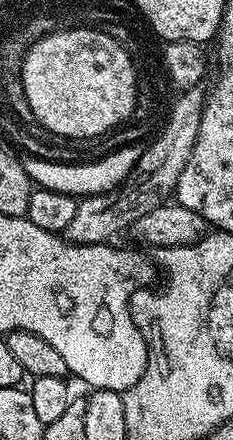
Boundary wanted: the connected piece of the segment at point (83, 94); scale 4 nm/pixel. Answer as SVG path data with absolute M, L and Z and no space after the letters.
M93 25L51 32L30 48L21 63L21 79L30 102L31 113L42 128L66 135L66 140L80 141L112 132L137 104L136 71L132 58L105 29L96 31Z

